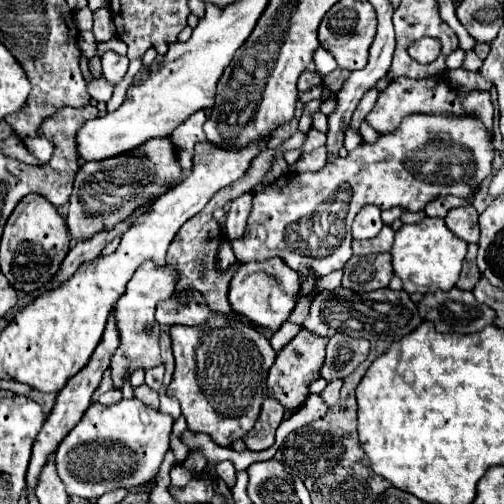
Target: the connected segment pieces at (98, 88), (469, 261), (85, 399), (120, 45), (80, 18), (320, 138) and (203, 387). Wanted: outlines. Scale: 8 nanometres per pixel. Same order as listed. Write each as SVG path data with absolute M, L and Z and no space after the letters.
M100 78L100 80L94 80L88 84L88 94L94 98L94 100L110 100L112 96L112 86Z
M468 244L468 254L464 258L464 266L460 272L460 278L456 282L456 288L460 290L472 290L474 284L480 278L478 266L476 266L476 254L478 254L478 244Z
M110 314L108 324L106 324L106 330L104 330L104 334L102 334L102 340L100 340L100 344L96 346L94 354L90 356L90 362L86 364L86 368L82 368L82 372L78 372L76 376L72 376L72 378L66 382L66 386L62 388L62 392L58 392L54 410L50 412L50 416L46 418L42 430L38 432L36 440L34 440L32 458L30 458L30 466L28 466L28 474L26 474L26 490L36 490L36 486L38 486L38 476L40 476L40 472L42 472L46 460L50 458L50 452L54 452L54 450L58 448L60 440L80 422L82 414L84 414L86 408L90 406L90 396L92 396L92 392L98 388L104 370L110 366L110 358L112 358L112 354L114 354L116 348L118 348L118 332L116 332L116 326L114 326L114 316Z
M114 36L107 42L98 42L98 54L102 55L104 52L112 50L120 55L127 54L127 45L118 38Z
M88 6L76 12L76 24L80 30L92 30L92 12Z
M310 128L310 130L308 130L306 144L304 144L304 152L312 152L312 150L324 146L324 144L326 144L326 134L324 134L324 132L318 132L318 130L314 130L314 128Z
M220 318L220 326L202 324L196 328L170 328L176 370L166 390L182 406L182 416L192 432L204 432L220 446L244 438L258 420L264 400L266 372L276 352L268 338L248 324Z

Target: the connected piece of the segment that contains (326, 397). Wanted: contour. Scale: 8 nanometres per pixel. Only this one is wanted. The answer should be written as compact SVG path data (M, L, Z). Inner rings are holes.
M334 380L330 382L324 390L322 390L322 400L328 404L328 406L334 406L336 400L338 400L338 394L340 394L340 388L342 388L342 380Z

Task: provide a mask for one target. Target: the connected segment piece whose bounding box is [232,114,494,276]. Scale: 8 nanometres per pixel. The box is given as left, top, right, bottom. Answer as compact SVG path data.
M406 116L394 134L382 134L380 140L370 146L364 144L348 152L346 158L338 158L334 164L326 164L318 172L286 174L266 186L266 190L254 196L254 206L248 218L242 240L232 244L232 250L240 262L258 262L268 258L282 258L292 270L306 276L308 268L314 268L316 276L326 276L332 270L344 268L352 256L352 220L369 204L381 211L402 206L410 212L422 210L436 196L470 196L472 188L482 184L492 172L494 148L484 124L474 116Z

